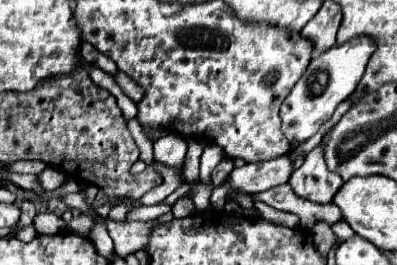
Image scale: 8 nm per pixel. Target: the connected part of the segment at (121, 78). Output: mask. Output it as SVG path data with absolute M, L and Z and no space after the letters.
M119 70L113 78L115 78L115 82L121 86L121 90L123 90L123 92L133 100L133 102L139 102L139 100L141 100L143 90L141 90L141 88L139 88L139 86L137 86L137 84L135 84L135 82L125 74L125 72Z

